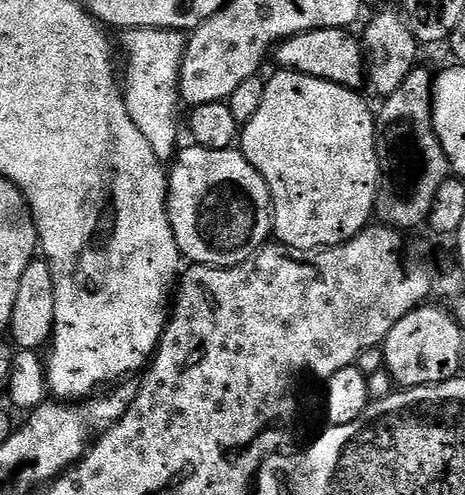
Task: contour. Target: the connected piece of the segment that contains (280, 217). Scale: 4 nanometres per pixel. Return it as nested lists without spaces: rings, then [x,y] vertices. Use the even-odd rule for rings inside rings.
[[[276,70],[276,73],[266,80],[266,95],[262,98],[262,107],[258,109],[258,114],[250,118],[250,122],[243,125],[238,137],[239,151],[244,153],[244,157],[262,174],[266,186],[272,195],[272,227],[274,236],[279,243],[287,248],[302,250],[303,252],[314,252],[321,248],[331,248],[336,244],[344,244],[348,240],[353,240],[360,231],[369,227],[376,210],[376,196],[380,193],[380,150],[376,139],[376,116],[368,109],[368,104],[359,96],[360,92],[344,88],[342,85],[332,81],[324,81],[322,78],[310,77],[304,73],[287,70]]]

